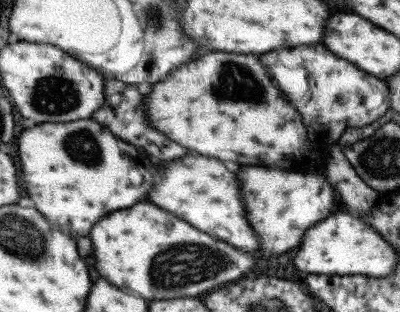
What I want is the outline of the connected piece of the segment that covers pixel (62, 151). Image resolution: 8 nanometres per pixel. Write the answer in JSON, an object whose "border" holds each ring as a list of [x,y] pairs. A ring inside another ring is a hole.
{"border":[[[90,118],[65,123],[39,123],[19,134],[17,166],[21,172],[23,188],[25,188],[29,200],[33,202],[33,208],[42,218],[61,232],[85,236],[89,232],[89,228],[101,216],[105,216],[113,210],[119,210],[119,208],[129,208],[135,202],[143,200],[147,196],[147,186],[151,186],[151,182],[155,182],[155,178],[157,178],[155,170],[151,170],[151,164],[149,164],[149,168],[145,166],[145,172],[143,172],[145,182],[141,182],[141,176],[139,176],[141,152],[135,150],[129,158],[129,154],[125,154],[125,150],[129,150],[129,146],[125,146],[125,142],[117,142],[117,138],[113,138],[113,134],[109,134],[109,130],[105,130],[105,126],[101,126]],[[129,168],[139,170],[135,178],[125,178],[129,174]]]}

